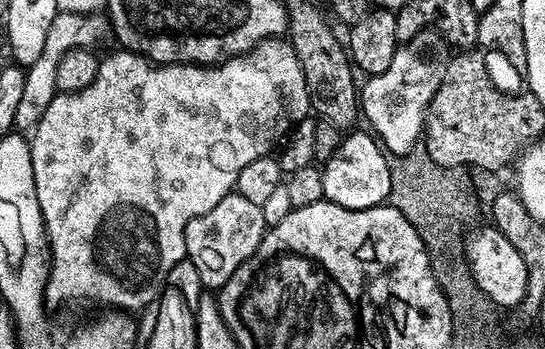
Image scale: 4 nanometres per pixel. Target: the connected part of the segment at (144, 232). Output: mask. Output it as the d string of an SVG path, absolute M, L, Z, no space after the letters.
M283 36L267 37L243 56L231 56L219 65L158 65L136 53L119 52L101 60L97 74L88 87L76 92L57 92L50 107L46 107L46 115L42 115L30 137L34 187L50 254L48 282L44 288L44 303L48 307L64 305L67 301L93 301L96 305L104 305L100 307L111 307L116 311L133 311L144 309L148 304L151 306L162 292L162 285L156 281L162 280L180 260L185 260L186 227L190 219L206 215L206 211L222 203L222 199L226 199L226 195L235 190L242 167L254 163L254 159L269 156L276 140L279 137L279 141L287 138L292 127L310 113L302 63L298 63L292 42Z

